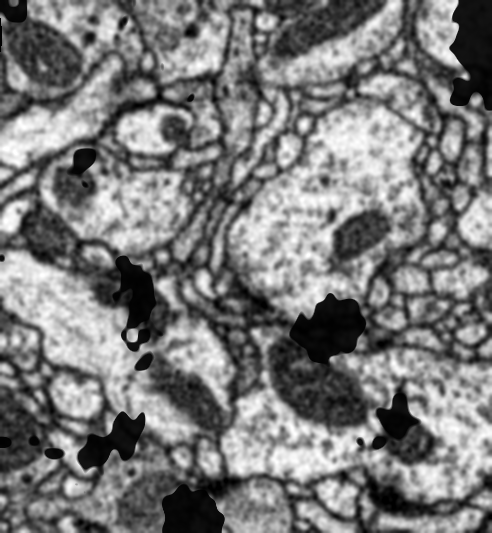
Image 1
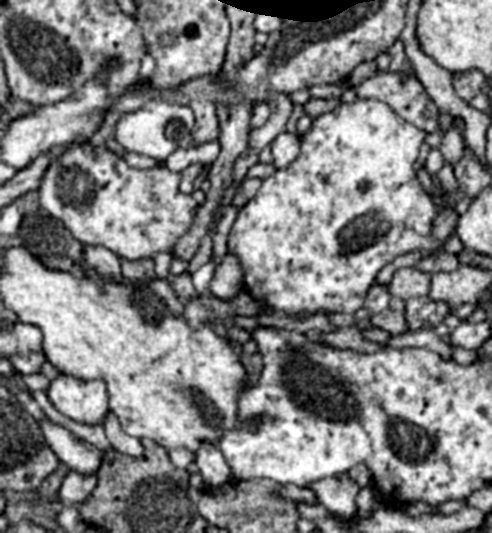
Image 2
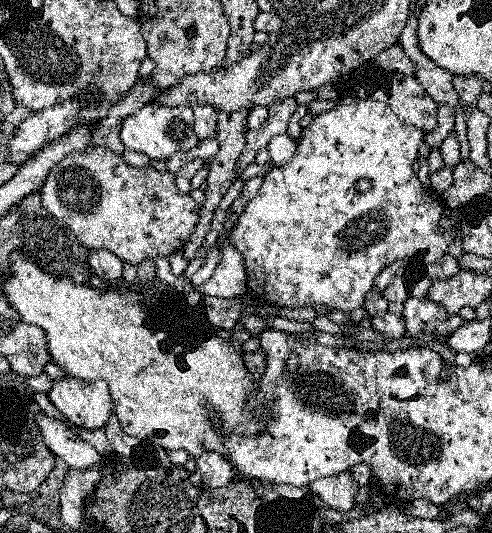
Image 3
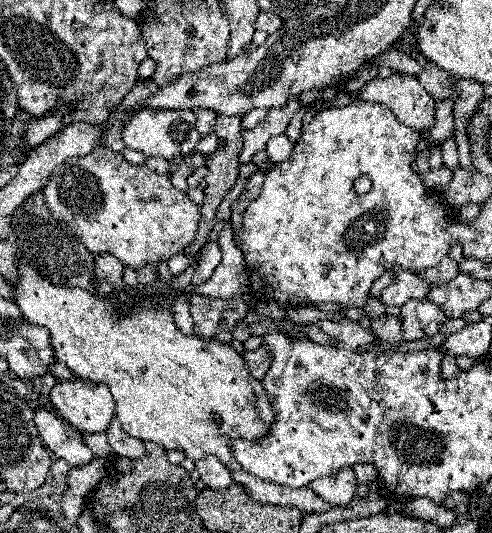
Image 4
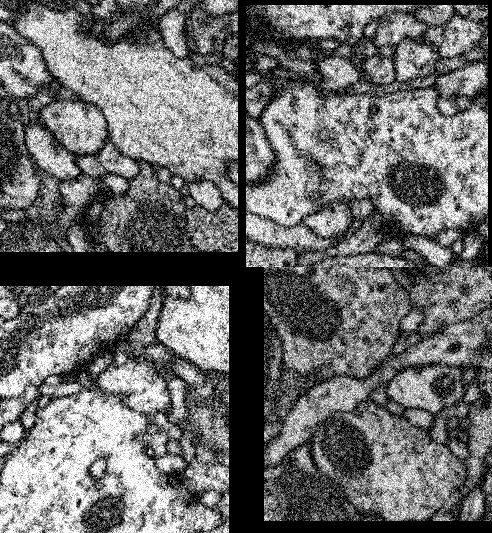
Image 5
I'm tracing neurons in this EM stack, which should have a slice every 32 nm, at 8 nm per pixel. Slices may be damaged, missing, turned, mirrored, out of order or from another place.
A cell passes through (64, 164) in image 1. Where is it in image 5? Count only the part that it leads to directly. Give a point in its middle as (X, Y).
(386, 467)

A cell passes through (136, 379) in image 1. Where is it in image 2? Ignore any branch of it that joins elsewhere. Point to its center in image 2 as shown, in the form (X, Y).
(167, 382)

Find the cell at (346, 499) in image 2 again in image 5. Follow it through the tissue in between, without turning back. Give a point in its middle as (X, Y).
(332, 224)

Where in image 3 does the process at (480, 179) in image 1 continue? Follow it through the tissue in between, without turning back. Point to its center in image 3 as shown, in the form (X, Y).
(471, 182)

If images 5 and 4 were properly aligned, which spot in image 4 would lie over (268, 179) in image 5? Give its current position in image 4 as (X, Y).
(273, 441)

